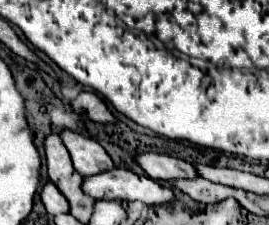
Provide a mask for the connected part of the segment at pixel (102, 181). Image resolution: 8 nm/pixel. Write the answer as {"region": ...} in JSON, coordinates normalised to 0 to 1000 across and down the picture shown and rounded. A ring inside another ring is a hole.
{"region":[[[416,747],[364,782],[312,782],[305,853],[349,889],[513,889],[565,916],[647,889],[647,853],[632,836],[468,747]]]}

